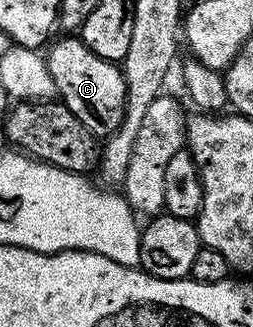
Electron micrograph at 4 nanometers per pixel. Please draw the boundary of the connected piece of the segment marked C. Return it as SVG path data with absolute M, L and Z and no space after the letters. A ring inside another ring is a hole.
M62 37L66 38L60 39L54 47L51 45L44 54L48 72L55 81L57 97L95 136L115 134L126 114L126 81L121 65L96 56L96 52L83 44L81 37Z

